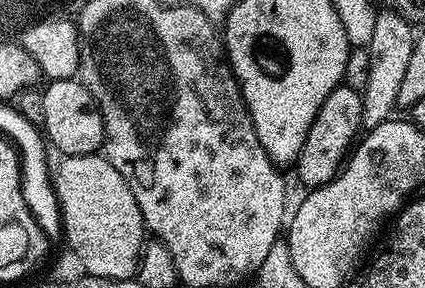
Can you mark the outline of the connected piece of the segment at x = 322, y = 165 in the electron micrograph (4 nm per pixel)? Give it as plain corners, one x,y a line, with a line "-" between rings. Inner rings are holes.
345,84
338,86
328,100
324,100
320,112
316,112
316,120
312,120
312,128
308,128
308,136
304,136
304,148
300,148
296,159
298,178
306,188
327,185
337,177
362,129
359,91

